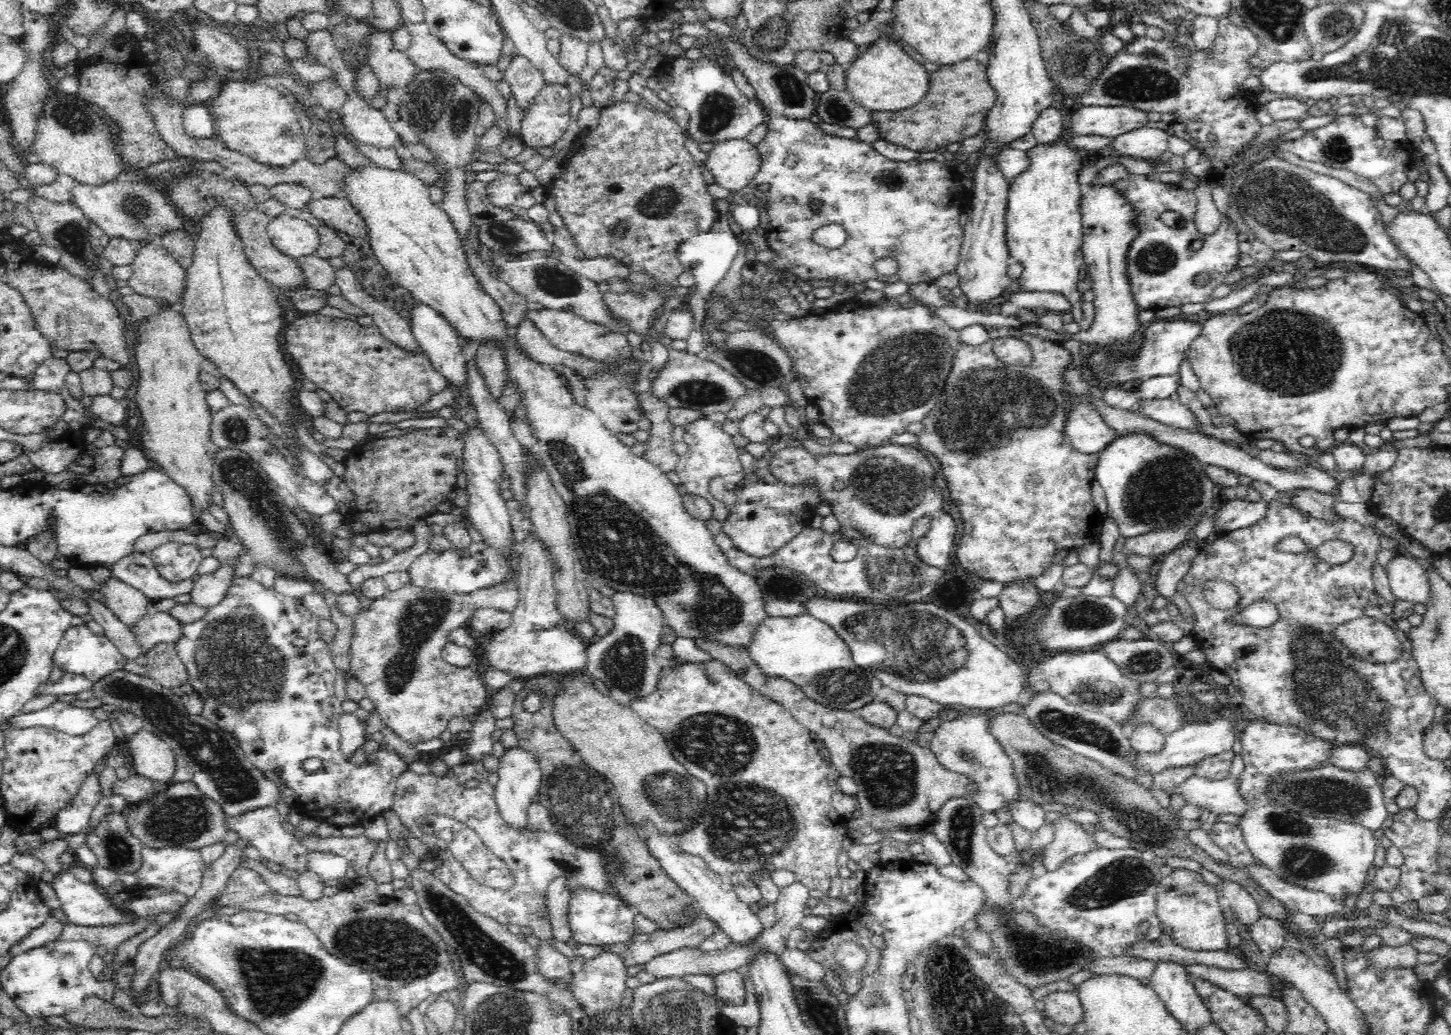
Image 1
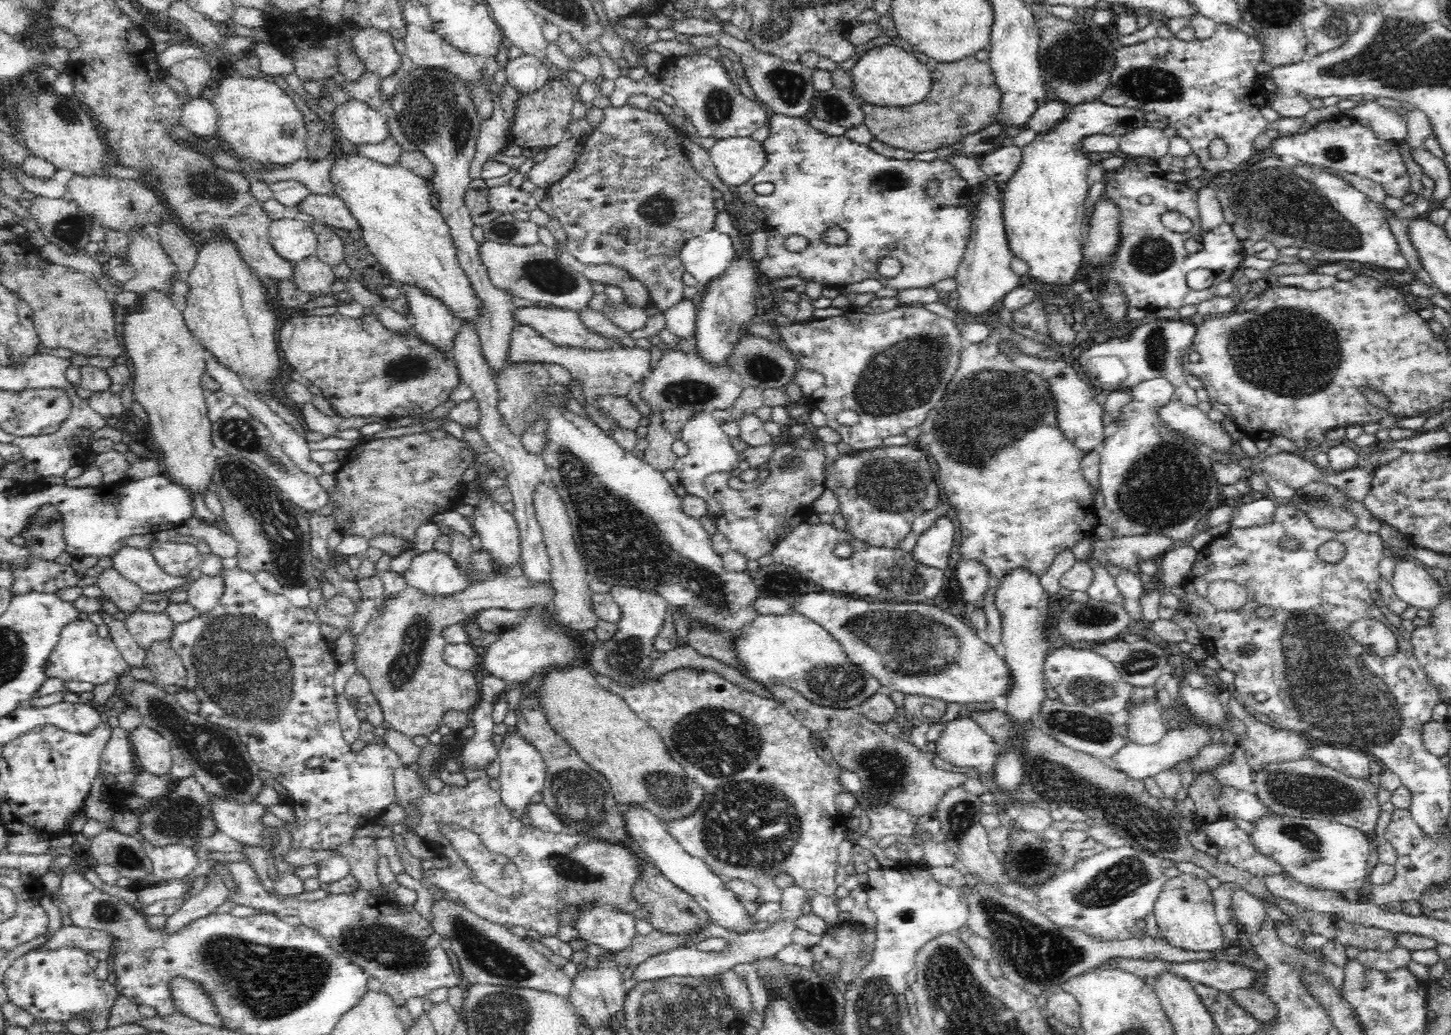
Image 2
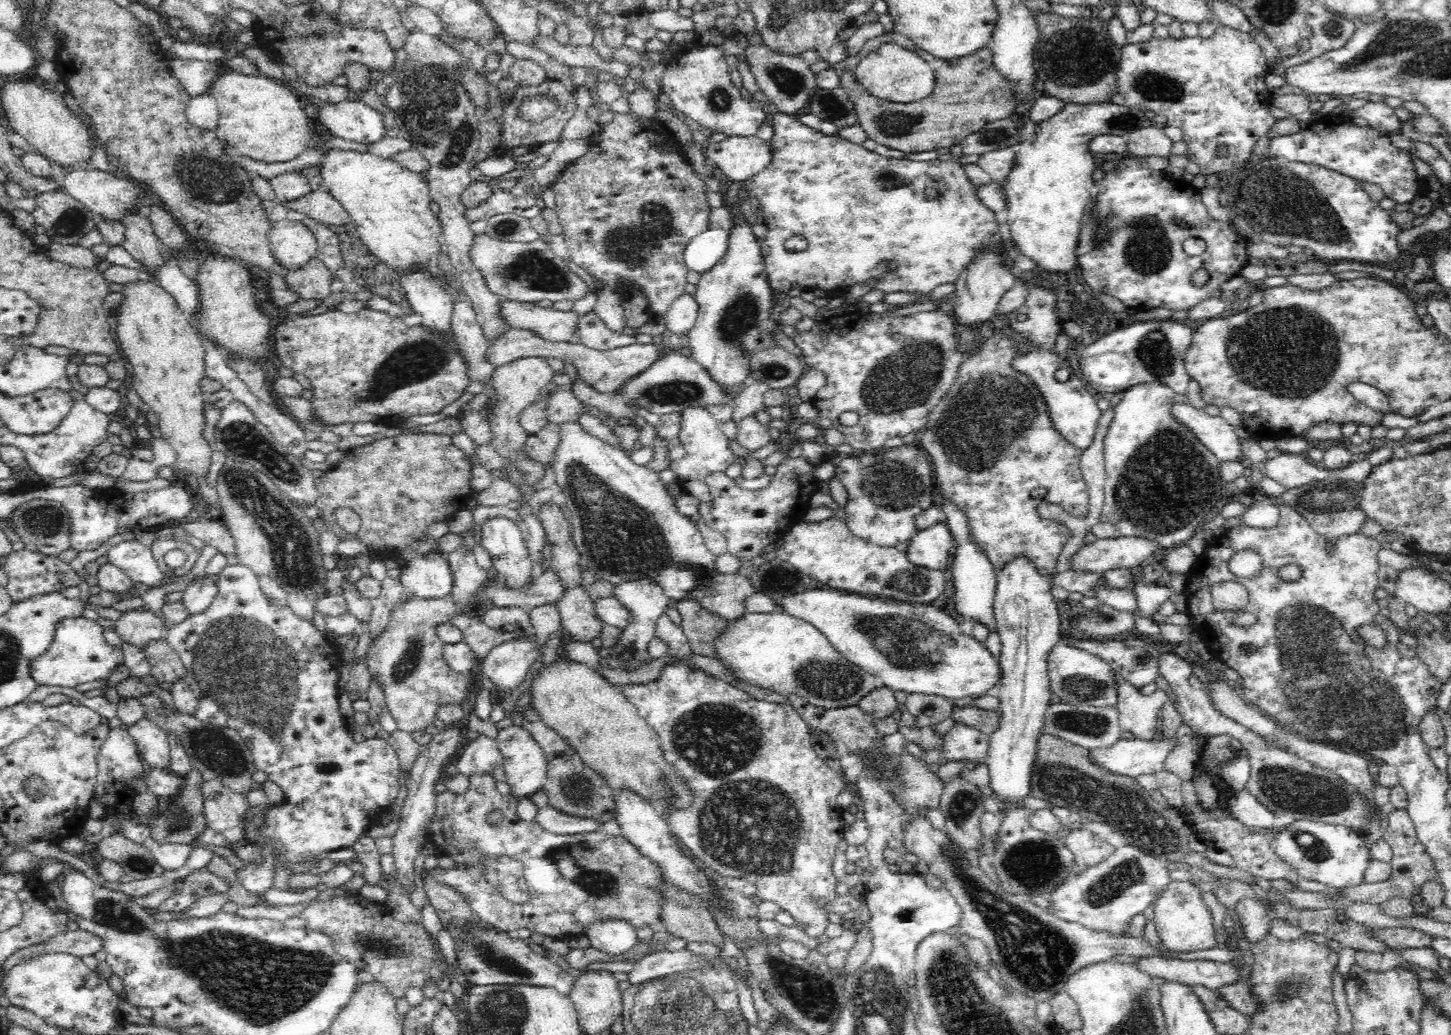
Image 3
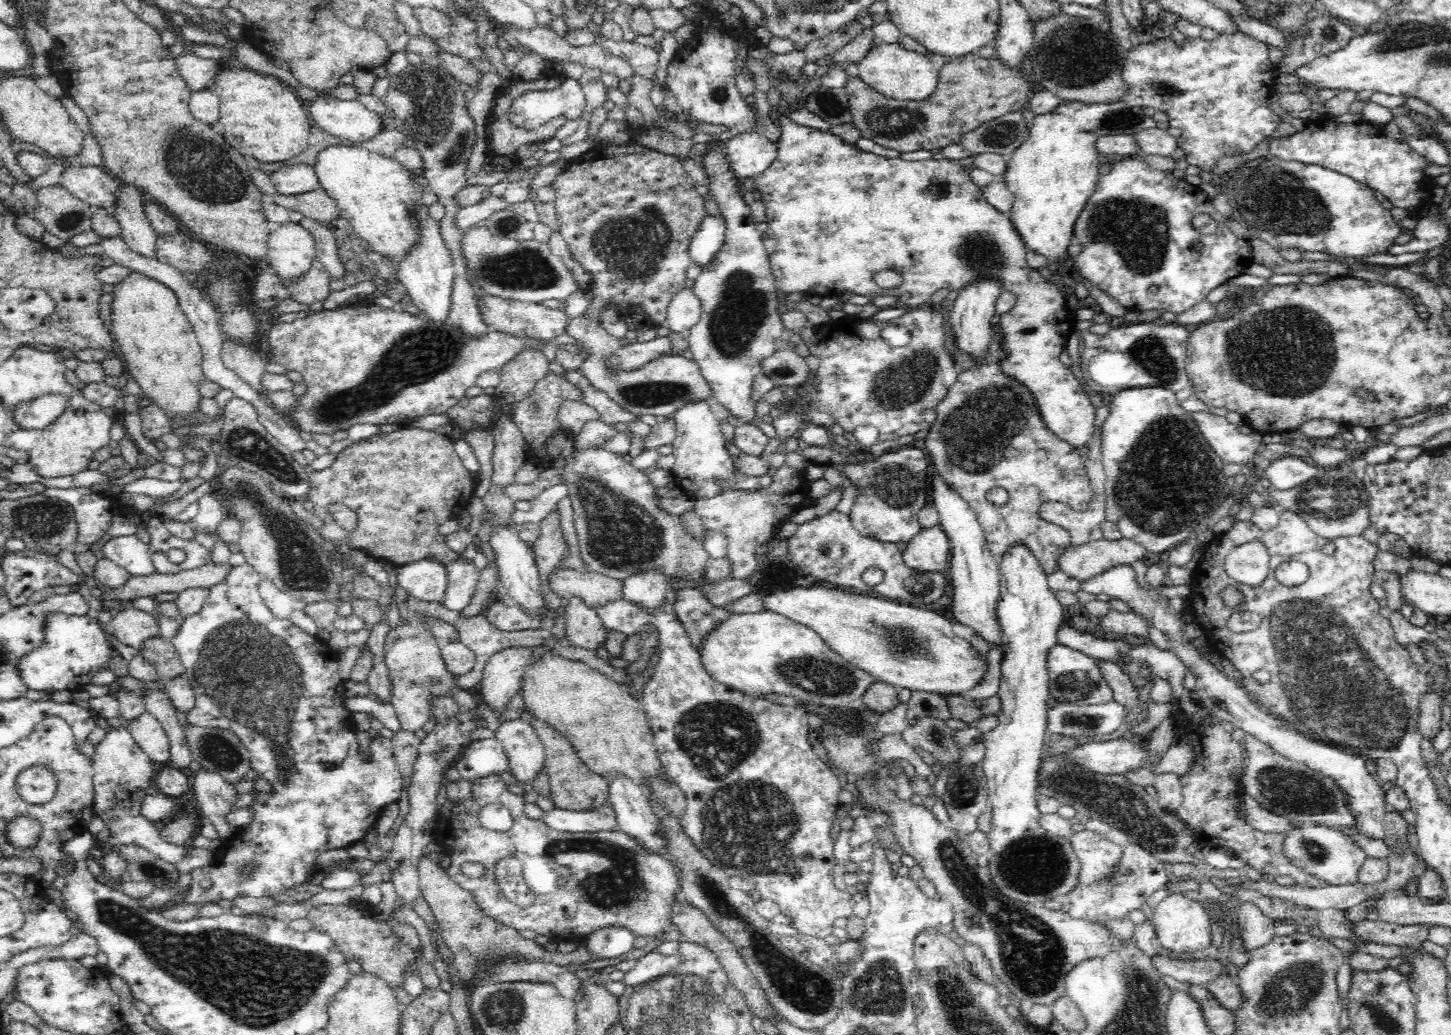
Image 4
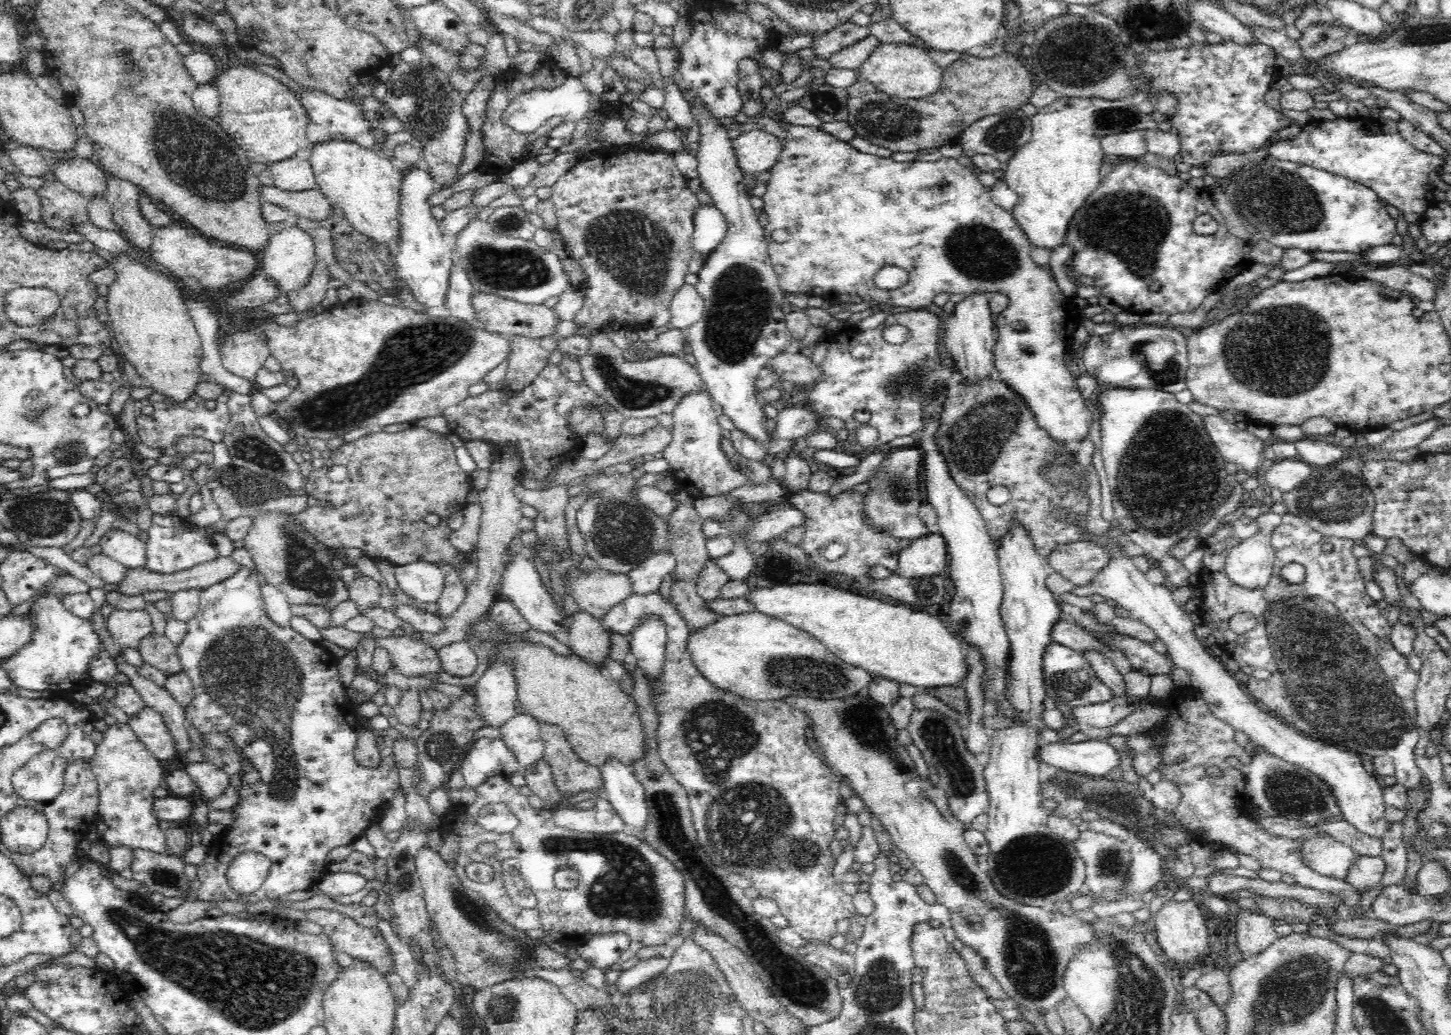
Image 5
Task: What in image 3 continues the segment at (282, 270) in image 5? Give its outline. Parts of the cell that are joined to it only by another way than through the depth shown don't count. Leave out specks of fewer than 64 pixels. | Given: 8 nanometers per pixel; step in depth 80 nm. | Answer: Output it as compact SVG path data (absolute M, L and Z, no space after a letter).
M279 220L267 235L270 250L286 270L298 268L316 257L317 238L302 221Z

